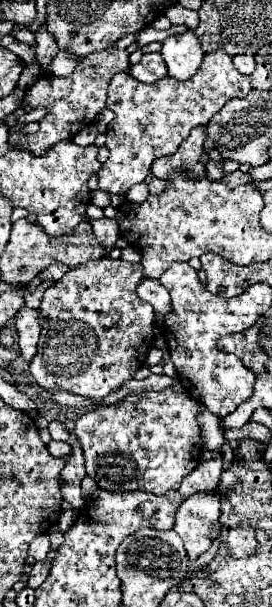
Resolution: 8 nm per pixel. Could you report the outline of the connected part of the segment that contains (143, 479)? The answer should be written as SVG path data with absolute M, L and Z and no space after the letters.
M171 388L161 392L141 392L129 394L117 404L97 408L75 422L75 438L79 440L85 456L87 474L97 482L101 490L107 492L131 492L143 490L151 494L165 494L169 490L177 490L181 480L199 464L201 456L201 426L199 416L201 406L189 394L175 394Z

